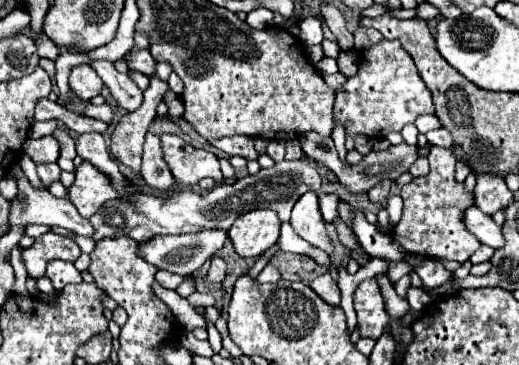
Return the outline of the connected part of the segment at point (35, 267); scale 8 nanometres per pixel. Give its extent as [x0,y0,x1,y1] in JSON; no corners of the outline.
[22,233,80,279]

